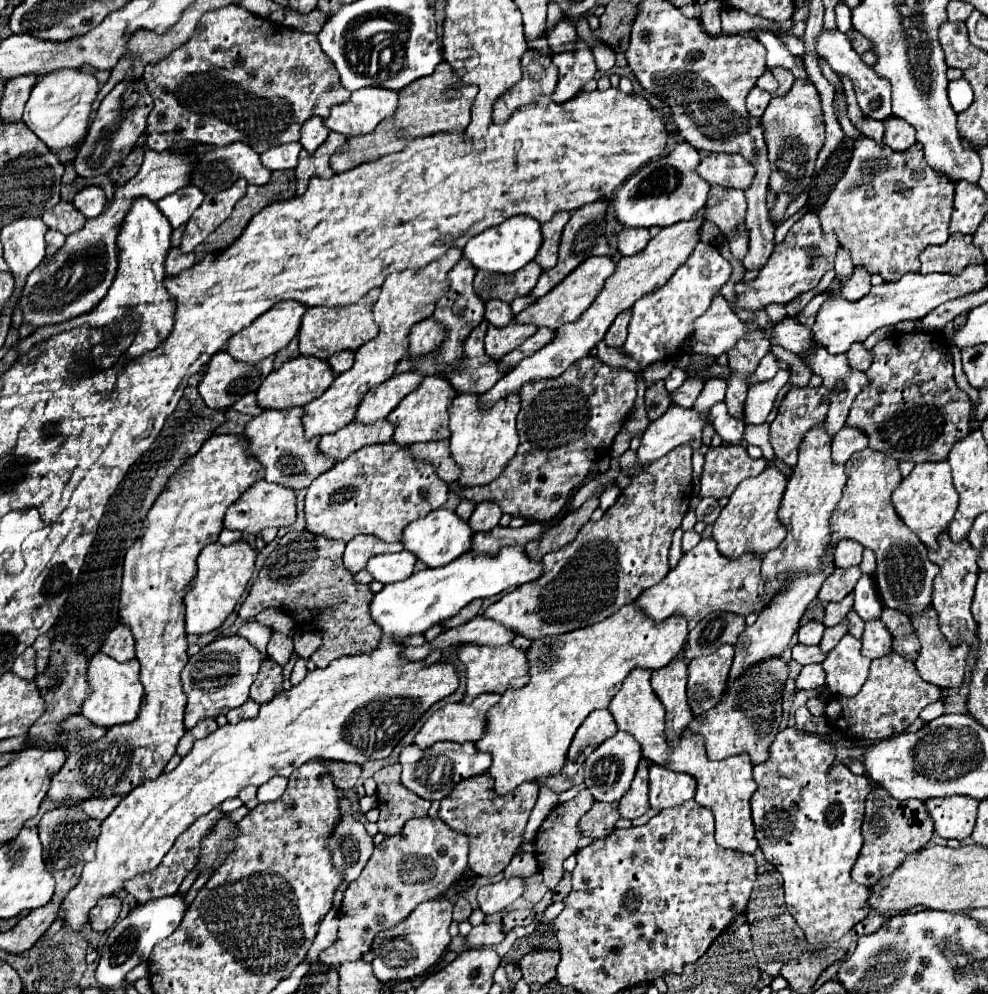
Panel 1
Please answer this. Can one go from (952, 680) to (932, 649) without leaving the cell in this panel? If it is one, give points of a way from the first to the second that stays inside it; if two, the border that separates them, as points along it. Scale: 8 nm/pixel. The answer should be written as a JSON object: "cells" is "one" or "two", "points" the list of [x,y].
{"cells":"one","points":[[944,667]]}

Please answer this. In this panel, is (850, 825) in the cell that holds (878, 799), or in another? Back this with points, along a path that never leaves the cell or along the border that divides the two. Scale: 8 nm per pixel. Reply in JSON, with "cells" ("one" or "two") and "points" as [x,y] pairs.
{"cells":"two","points":[[871,888],[866,885],[859,885],[851,877],[851,871],[863,848],[862,824],[865,816],[866,800],[874,788]]}

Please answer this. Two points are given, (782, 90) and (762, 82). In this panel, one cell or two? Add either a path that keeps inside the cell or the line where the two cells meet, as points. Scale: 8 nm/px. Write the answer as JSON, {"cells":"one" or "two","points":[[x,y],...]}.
{"cells":"two","points":[[771,70],[771,73],[773,73],[775,79],[777,79],[778,81],[778,87],[777,89],[775,89],[775,91],[773,91],[772,94]]}

